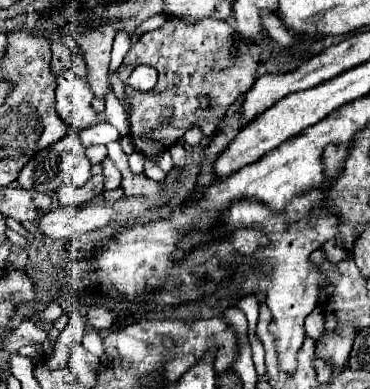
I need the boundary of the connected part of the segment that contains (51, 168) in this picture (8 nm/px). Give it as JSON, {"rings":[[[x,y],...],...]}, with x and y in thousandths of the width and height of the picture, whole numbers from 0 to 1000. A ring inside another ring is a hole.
{"rings":[[[186,339],[176,344],[159,365],[149,365],[143,375],[105,386],[51,442],[46,452],[46,473],[68,488],[100,488],[100,494],[149,494],[159,478],[224,478],[235,463],[246,458],[246,416],[230,401],[230,380],[208,355],[208,339]]]}

